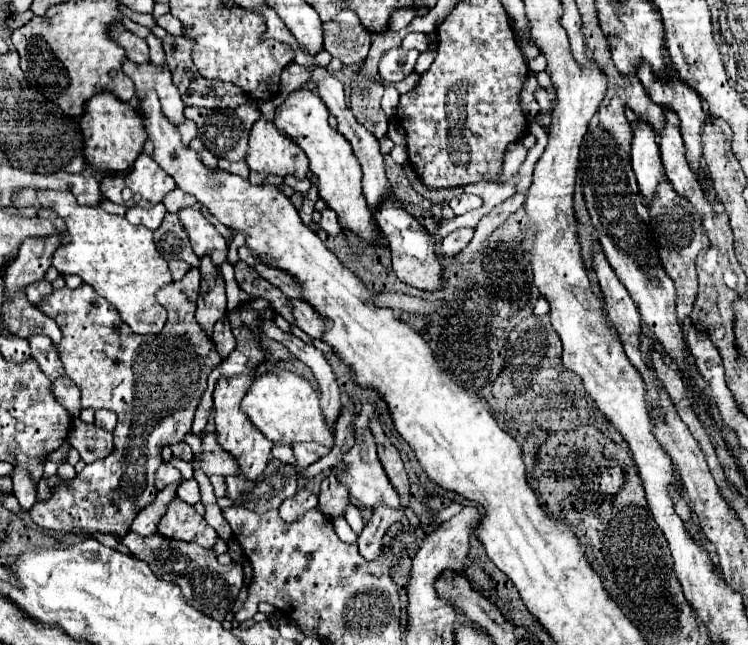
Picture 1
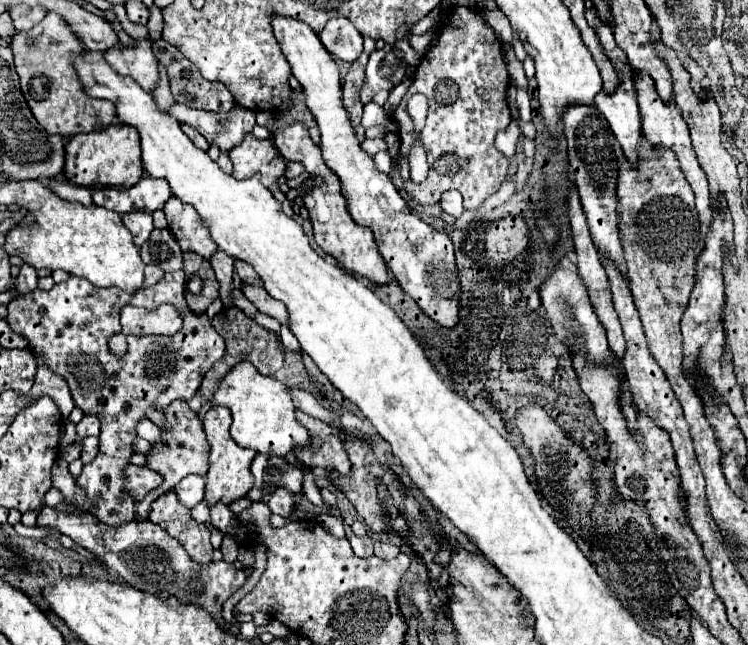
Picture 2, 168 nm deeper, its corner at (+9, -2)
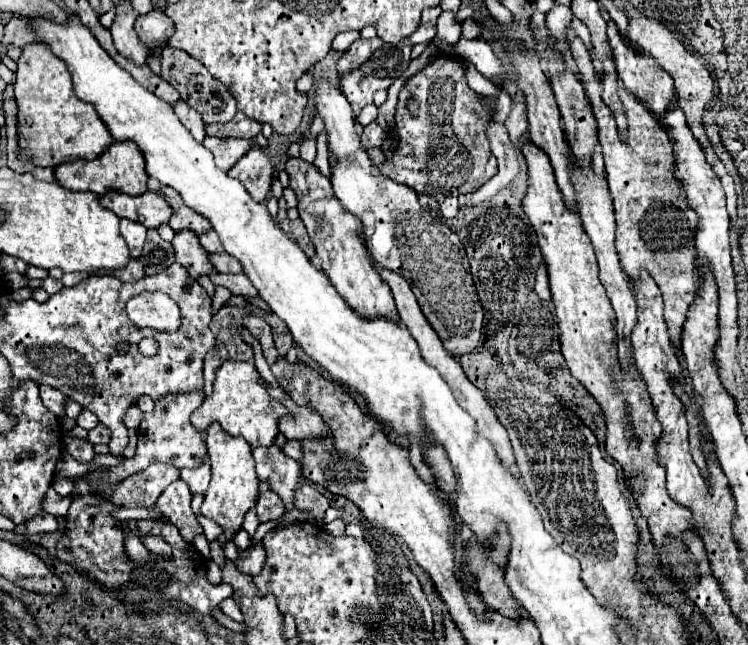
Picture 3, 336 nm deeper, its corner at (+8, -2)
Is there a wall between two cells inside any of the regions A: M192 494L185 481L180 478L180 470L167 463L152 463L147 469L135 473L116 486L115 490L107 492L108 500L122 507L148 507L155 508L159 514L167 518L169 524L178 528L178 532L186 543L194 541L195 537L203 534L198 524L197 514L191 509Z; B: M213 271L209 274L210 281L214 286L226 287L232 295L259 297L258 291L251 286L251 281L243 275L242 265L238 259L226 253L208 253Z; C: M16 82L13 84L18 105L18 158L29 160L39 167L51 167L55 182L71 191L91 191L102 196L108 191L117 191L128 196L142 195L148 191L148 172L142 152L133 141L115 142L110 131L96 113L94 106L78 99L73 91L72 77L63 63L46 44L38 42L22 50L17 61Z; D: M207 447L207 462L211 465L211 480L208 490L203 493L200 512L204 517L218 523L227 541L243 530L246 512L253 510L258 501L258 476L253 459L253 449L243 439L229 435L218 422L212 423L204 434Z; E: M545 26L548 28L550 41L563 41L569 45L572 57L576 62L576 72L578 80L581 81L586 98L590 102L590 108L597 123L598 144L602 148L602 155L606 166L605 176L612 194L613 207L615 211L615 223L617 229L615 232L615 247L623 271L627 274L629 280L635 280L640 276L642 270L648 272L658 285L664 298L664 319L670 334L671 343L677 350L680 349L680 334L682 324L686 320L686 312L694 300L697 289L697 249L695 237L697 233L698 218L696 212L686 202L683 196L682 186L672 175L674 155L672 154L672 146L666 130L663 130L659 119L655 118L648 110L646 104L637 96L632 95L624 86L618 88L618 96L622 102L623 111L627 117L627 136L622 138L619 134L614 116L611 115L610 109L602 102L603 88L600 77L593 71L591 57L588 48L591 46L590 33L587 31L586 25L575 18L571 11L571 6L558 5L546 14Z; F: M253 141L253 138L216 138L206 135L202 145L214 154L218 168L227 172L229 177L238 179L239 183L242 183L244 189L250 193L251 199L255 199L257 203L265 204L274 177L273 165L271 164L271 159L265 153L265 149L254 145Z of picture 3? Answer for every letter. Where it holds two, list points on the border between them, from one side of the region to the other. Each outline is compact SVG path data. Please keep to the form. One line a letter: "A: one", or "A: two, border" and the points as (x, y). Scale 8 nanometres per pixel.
A: two, border (180, 479), (174, 480), (159, 495), (155, 502), (155, 507)
B: two, border (213, 270), (228, 272), (242, 273)
C: two, border (115, 142), (112, 142), (93, 159), (76, 158), (64, 161), (53, 168)
D: one
E: two, border (567, 41), (566, 35), (572, 31), (587, 49)
F: two, border (254, 145), (240, 158), (226, 171)

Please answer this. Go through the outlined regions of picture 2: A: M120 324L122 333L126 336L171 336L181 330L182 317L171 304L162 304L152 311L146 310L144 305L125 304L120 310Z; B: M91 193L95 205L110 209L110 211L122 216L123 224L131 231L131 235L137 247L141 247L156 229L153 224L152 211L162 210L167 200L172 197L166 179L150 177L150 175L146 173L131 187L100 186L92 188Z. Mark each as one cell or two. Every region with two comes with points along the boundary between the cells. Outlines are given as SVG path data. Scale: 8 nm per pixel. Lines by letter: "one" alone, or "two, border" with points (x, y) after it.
A: one
B: two, border (151, 213), (139, 209), (131, 210), (121, 215)

